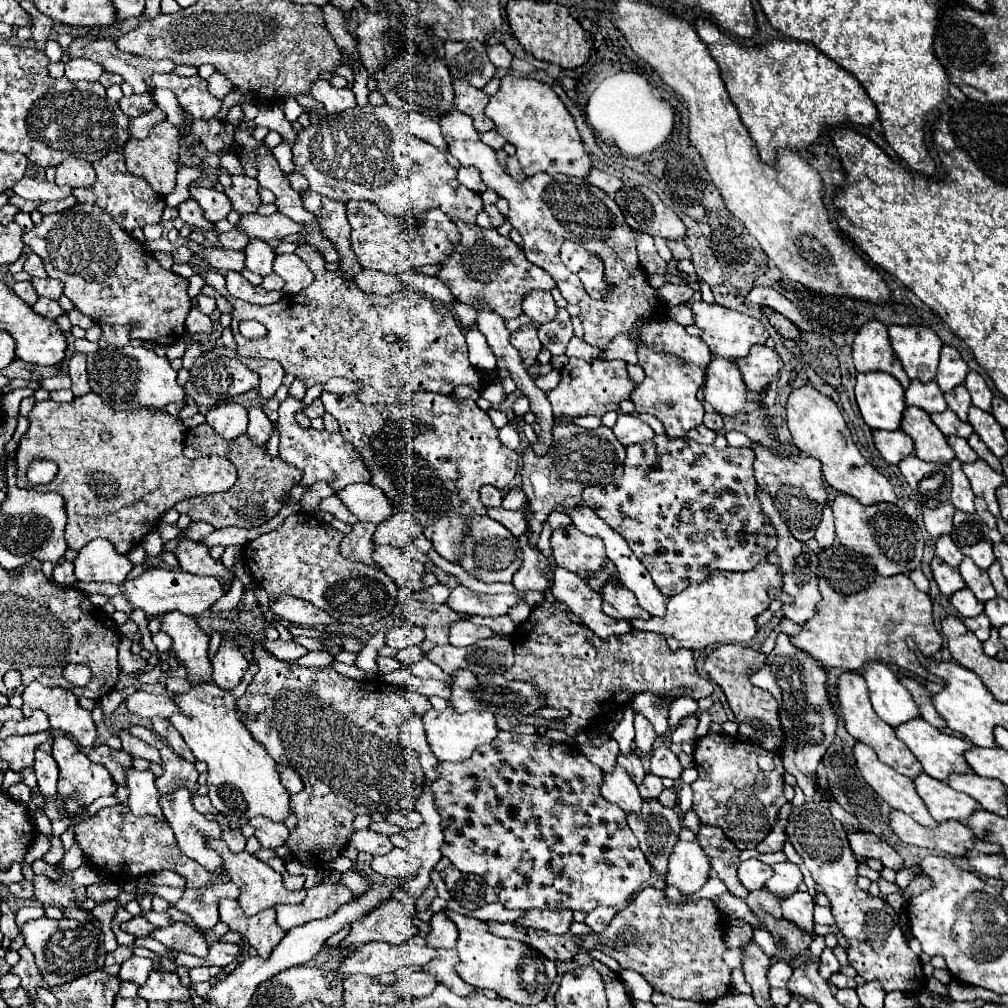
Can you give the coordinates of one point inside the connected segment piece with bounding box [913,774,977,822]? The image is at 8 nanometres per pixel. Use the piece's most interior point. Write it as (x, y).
(944, 803)

